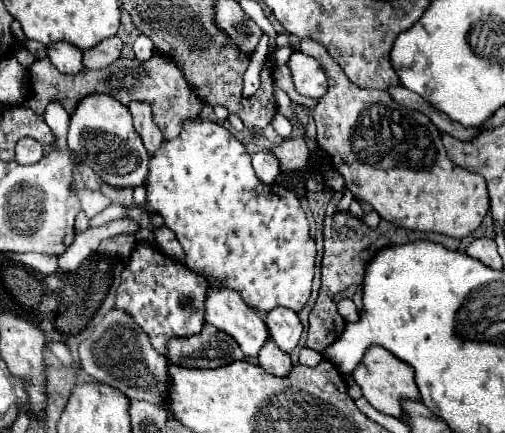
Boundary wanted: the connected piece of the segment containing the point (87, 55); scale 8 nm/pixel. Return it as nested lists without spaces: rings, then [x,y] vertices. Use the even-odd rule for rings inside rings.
[[[113,36],[113,38],[99,42],[95,48],[85,50],[83,52],[83,64],[85,64],[85,68],[91,68],[91,70],[107,68],[119,56],[121,56],[121,40],[117,36]]]

